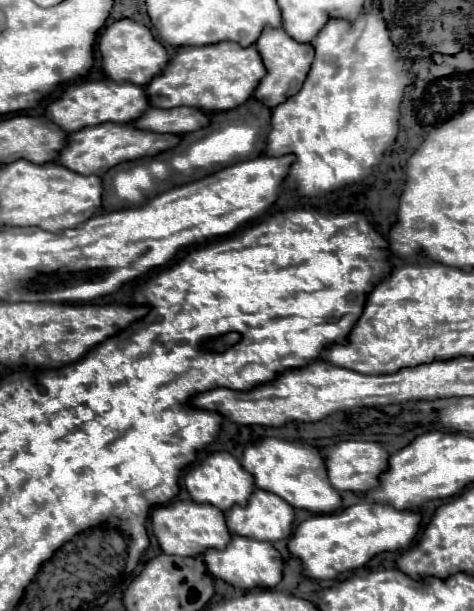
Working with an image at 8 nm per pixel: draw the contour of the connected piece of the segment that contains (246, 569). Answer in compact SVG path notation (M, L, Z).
M234 536L224 550L208 550L204 560L212 576L240 588L274 588L282 580L284 570L284 560L272 542L258 542L244 536Z

